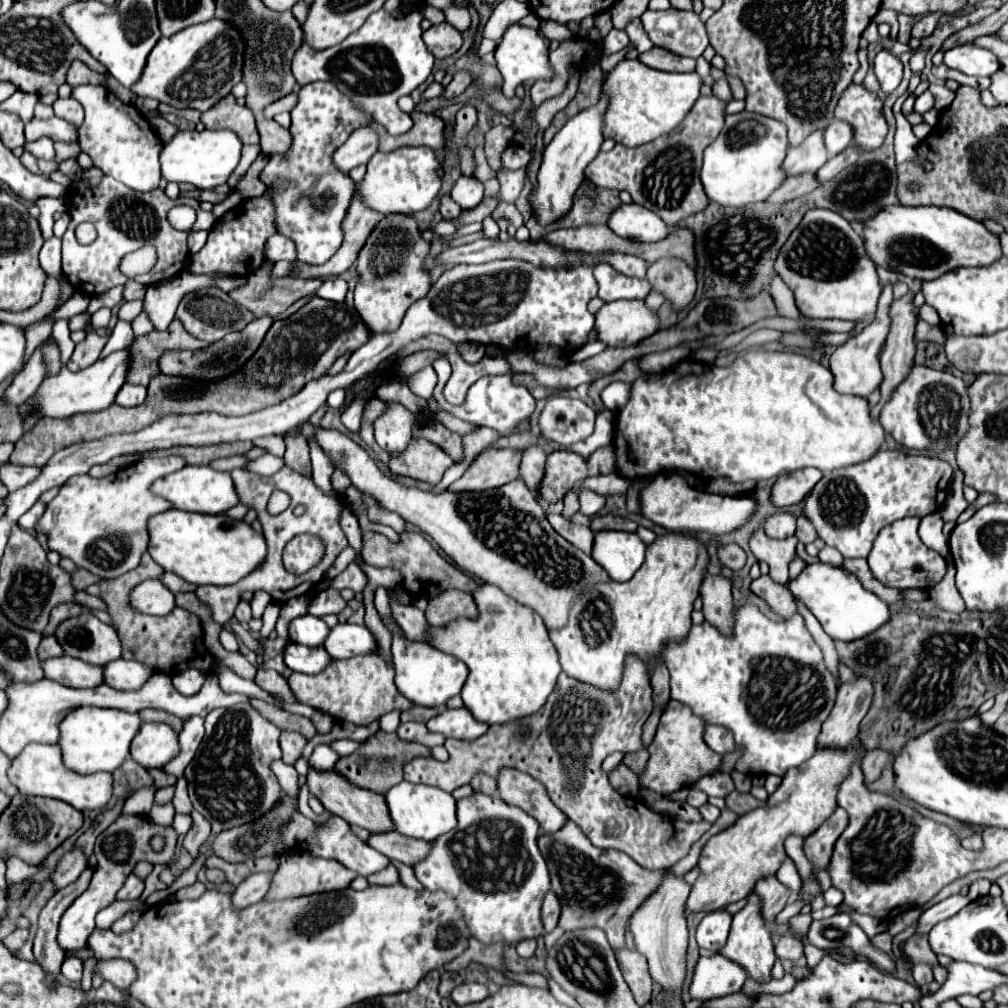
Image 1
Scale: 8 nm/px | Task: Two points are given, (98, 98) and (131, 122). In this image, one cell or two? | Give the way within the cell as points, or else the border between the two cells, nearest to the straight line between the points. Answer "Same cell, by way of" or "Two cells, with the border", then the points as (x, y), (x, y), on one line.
Same cell, by way of (111, 114)

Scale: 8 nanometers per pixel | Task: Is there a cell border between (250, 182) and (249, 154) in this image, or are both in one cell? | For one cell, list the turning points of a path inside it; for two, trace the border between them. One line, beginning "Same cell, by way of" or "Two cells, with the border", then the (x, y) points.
Two cells, with the border (234, 191), (239, 180), (247, 173), (251, 164), (261, 152)

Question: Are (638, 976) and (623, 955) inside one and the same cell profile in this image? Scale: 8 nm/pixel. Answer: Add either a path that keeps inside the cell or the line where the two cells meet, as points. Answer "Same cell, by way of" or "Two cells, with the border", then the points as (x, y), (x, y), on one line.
Same cell, by way of (634, 966)

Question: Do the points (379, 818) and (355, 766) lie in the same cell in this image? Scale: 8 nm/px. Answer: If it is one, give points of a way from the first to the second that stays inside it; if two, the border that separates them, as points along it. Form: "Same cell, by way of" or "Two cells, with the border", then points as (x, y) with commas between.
Two cells, with the border (334, 769), (337, 774), (348, 780), (348, 783), (371, 792), (376, 792), (377, 794), (385, 795)

